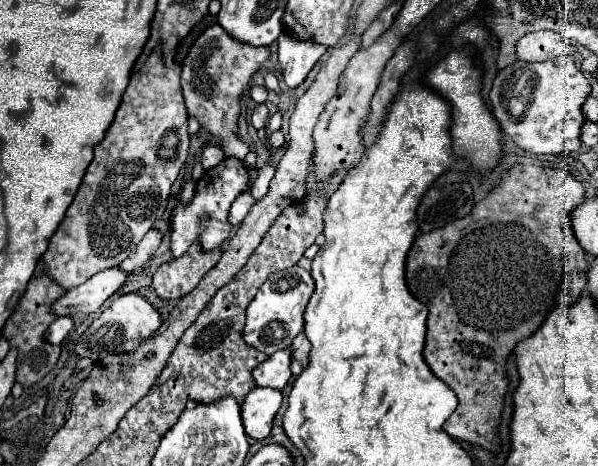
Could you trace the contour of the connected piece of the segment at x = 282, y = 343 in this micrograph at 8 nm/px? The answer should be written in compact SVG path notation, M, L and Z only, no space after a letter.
M299 265L269 275L269 279L261 285L255 299L247 307L247 321L243 327L245 343L265 355L273 355L281 349L287 349L293 337L303 331L303 313L309 303L309 297L313 295L313 289L315 285L311 273Z

